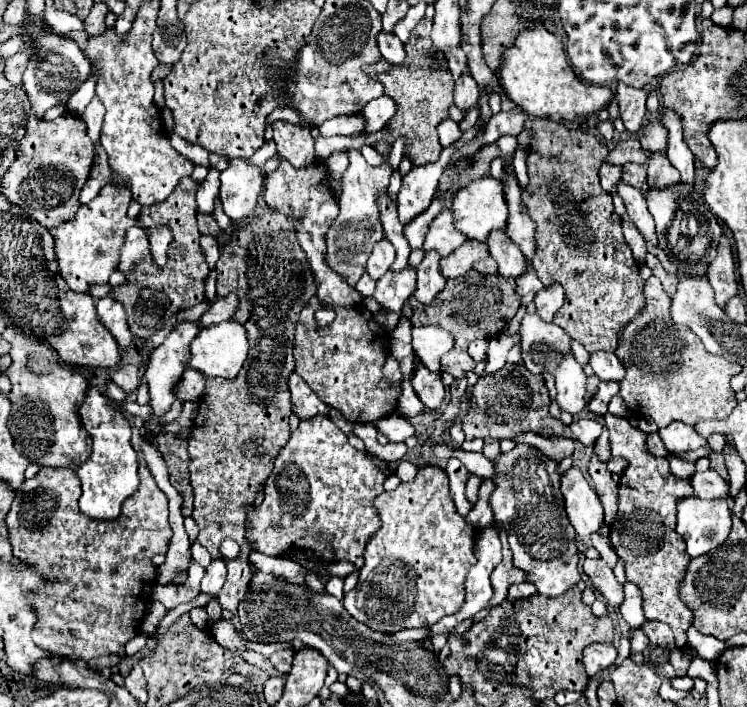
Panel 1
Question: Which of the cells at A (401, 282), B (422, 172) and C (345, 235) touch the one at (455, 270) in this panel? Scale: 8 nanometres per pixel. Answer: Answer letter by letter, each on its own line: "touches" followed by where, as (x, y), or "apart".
A: apart
B: apart
C: apart

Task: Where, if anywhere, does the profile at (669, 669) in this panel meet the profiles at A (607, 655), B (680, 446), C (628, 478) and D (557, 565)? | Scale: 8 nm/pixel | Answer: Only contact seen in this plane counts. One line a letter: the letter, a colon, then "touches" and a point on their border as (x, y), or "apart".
A: apart
B: apart
C: touches (669, 627)
D: apart

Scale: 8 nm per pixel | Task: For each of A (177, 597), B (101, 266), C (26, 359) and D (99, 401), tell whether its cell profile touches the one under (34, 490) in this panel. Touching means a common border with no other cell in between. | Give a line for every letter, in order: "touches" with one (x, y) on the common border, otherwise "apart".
A: touches (151, 592)
B: apart
C: touches (58, 466)
D: touches (120, 507)

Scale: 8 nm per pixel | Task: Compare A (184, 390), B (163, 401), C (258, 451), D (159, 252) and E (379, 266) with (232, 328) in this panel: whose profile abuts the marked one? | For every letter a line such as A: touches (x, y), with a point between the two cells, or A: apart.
A: touches (197, 372)
B: touches (188, 347)
C: touches (245, 358)
D: apart
E: apart

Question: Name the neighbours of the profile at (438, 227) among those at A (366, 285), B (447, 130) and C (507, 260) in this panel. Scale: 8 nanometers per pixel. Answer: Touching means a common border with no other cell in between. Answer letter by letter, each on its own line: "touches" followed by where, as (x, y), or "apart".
A: apart
B: apart
C: apart

